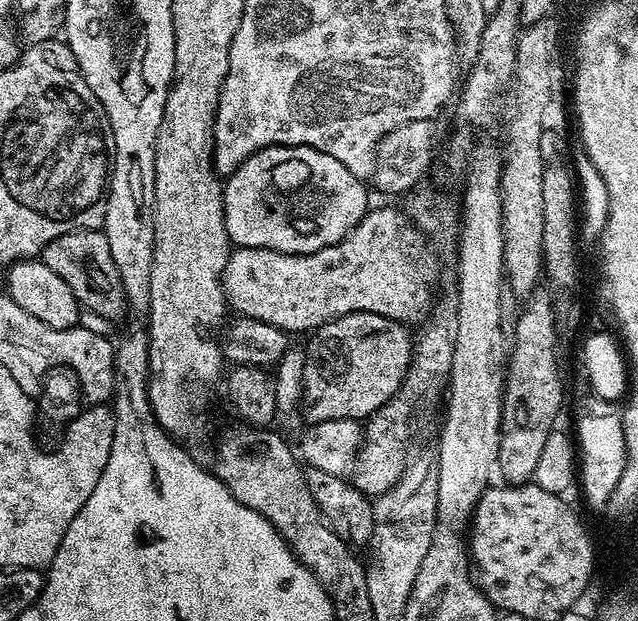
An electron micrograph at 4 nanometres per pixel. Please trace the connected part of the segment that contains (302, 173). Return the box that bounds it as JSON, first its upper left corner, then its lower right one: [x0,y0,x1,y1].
[223,146,370,254]

